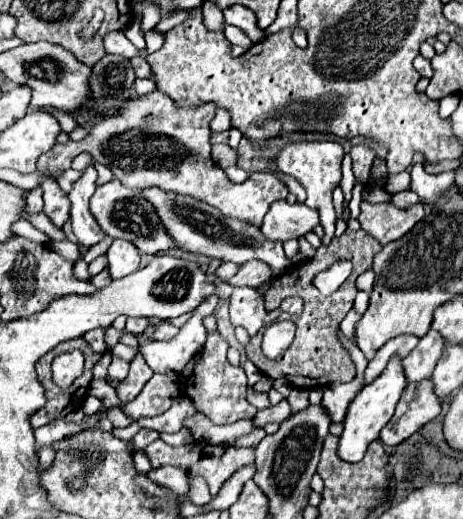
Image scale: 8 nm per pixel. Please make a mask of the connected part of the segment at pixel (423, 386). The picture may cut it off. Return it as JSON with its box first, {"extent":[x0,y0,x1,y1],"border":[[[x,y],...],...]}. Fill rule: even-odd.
{"extent":[380,380,440,446],"border":[[[430,380],[412,382],[404,388],[396,412],[390,422],[382,428],[380,440],[386,446],[396,446],[420,430],[426,422],[440,414],[440,398],[432,390]]]}

